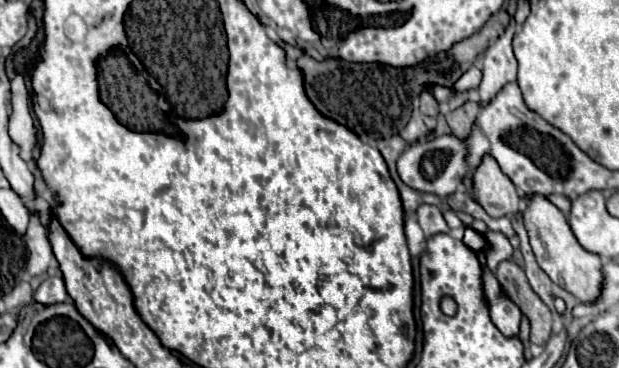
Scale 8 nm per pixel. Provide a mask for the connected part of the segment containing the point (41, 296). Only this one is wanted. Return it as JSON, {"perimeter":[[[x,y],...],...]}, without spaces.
{"perimeter":[[[53,276],[53,278],[47,278],[45,282],[41,282],[41,286],[35,292],[35,300],[39,304],[47,304],[47,306],[53,304],[53,302],[57,304],[57,302],[69,300],[65,284],[63,284],[63,278],[61,276]]]}

